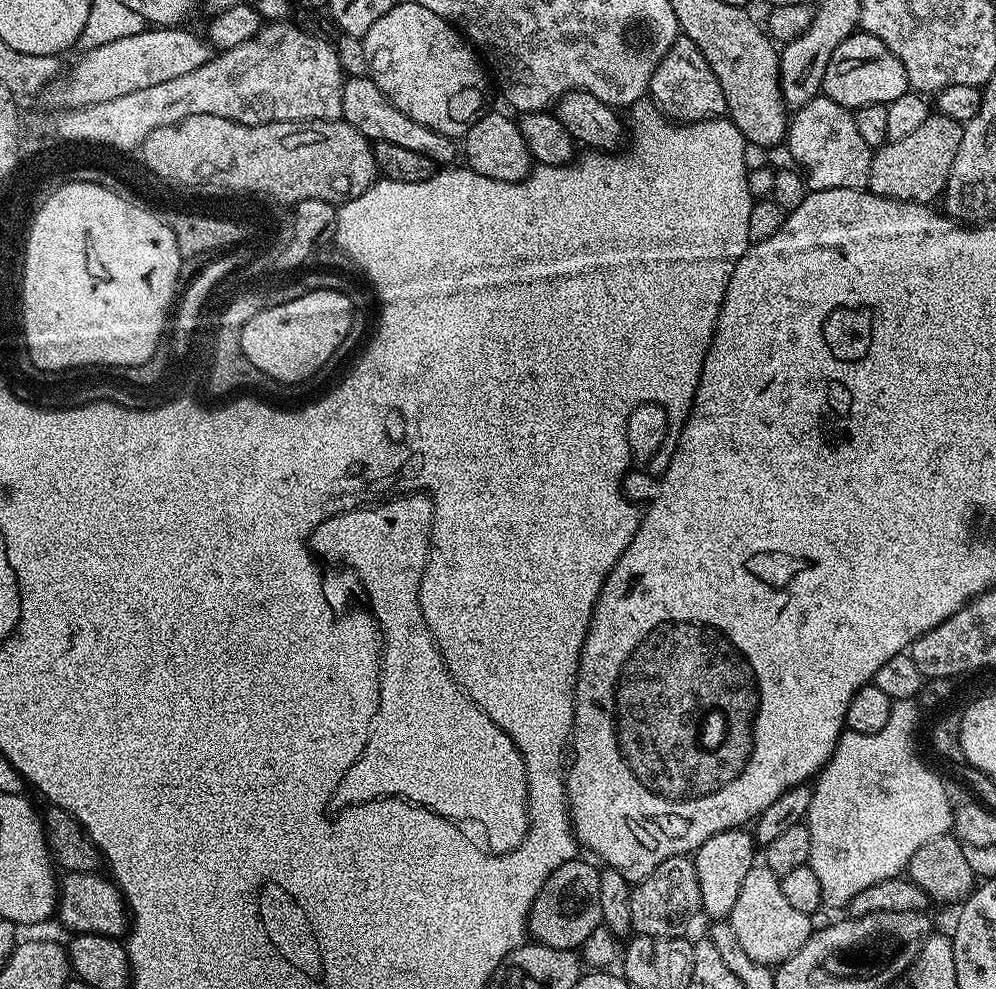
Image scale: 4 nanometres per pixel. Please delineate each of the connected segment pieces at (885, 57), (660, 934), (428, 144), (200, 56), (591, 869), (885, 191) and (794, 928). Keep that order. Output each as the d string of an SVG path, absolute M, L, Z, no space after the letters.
M857 30L850 38L846 38L846 42L842 42L842 46L838 46L838 50L834 50L826 66L822 92L843 108L855 110L871 104L888 105L894 102L894 98L902 98L909 88L906 70L902 62L894 58L886 42L874 38L869 32Z
M691 855L666 858L653 872L639 881L632 889L630 898L630 918L632 919L631 931L641 936L652 936L655 940L670 940L685 935L688 923L695 918L696 912L701 911L700 887L698 886L698 874L696 873L696 861Z
M369 75L349 76L345 79L342 86L342 118L370 142L377 140L394 142L394 146L406 146L406 150L418 150L426 154L426 158L430 158L436 166L451 165L455 161L452 159L458 156L457 145L456 148L452 145L455 144L453 137L438 134L430 130L430 126L414 122L414 118L406 118L406 114L395 108L390 98L386 98L386 94L378 90L378 86Z
M152 26L130 38L118 38L118 42L84 52L68 80L67 107L85 108L98 102L110 102L110 98L122 98L122 94L158 86L158 82L170 82L170 78L182 78L182 74L206 66L214 55L211 43L203 35L195 36L186 29L184 26Z
M577 858L558 866L558 870L546 878L546 886L538 890L538 898L534 898L528 911L528 936L535 943L554 946L558 950L580 950L586 938L603 925L602 893L598 891L600 868L588 860Z
M937 112L931 113L913 133L888 141L873 151L867 189L876 196L891 200L931 203L948 184L950 167L958 154L963 132L960 122Z
M753 866L750 874L746 874L742 882L742 894L738 894L738 902L734 902L730 923L734 934L738 934L742 950L746 950L750 958L769 966L783 964L813 934L810 916L790 906L788 899L782 895L780 877L763 866Z

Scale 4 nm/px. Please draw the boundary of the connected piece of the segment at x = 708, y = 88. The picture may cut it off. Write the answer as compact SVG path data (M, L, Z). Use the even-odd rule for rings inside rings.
M683 34L677 36L662 62L658 62L648 83L648 92L651 103L673 122L693 124L696 120L714 120L723 117L728 110L726 94L722 94L714 70L710 70L696 43Z

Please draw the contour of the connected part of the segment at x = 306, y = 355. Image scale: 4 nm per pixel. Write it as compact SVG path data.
M330 289L314 290L292 302L269 303L261 312L253 312L241 330L241 348L250 362L276 380L280 386L300 384L308 380L320 367L324 368L351 328L354 307L346 294Z

